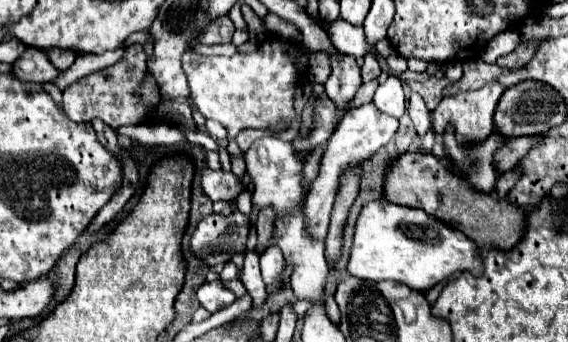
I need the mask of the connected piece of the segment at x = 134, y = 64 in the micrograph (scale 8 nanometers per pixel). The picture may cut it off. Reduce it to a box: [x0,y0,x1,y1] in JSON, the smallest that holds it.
[64,44,146,130]

